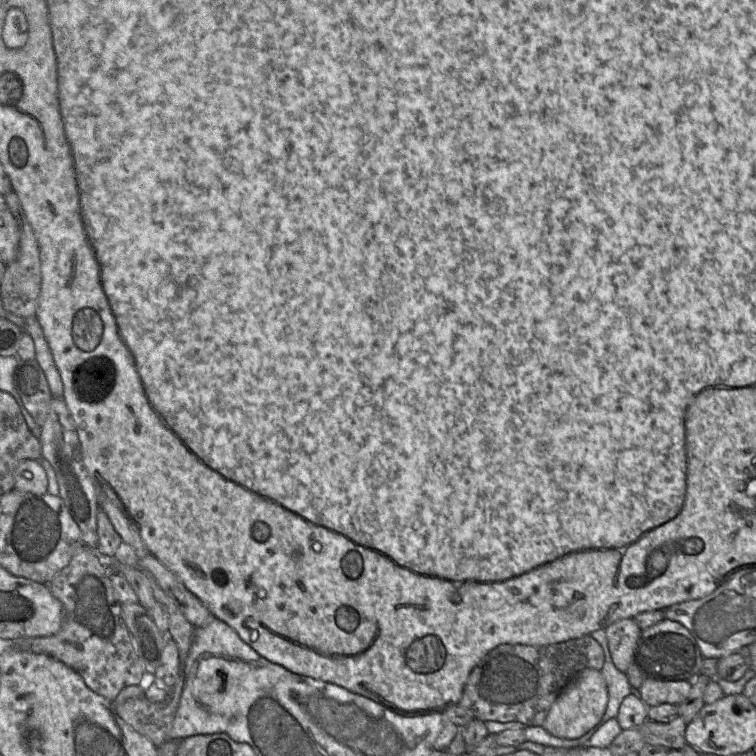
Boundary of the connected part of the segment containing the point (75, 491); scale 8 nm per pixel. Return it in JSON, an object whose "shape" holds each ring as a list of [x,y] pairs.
{"shape":[[[52,398],[46,421],[41,428],[39,440],[41,443],[41,459],[46,459],[55,472],[59,489],[58,495],[77,523],[84,545],[96,550],[98,489],[84,466],[80,441],[70,412],[63,399]]]}

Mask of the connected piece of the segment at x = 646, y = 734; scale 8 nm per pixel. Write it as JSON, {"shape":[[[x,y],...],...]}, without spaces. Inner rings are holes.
{"shape":[[[678,715],[669,723],[647,719],[638,729],[646,745],[662,745],[669,750],[681,750],[685,744],[687,723]]]}

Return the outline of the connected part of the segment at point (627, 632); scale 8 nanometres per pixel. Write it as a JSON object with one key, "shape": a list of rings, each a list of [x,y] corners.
{"shape":[[[632,618],[618,620],[604,630],[615,667],[626,673],[632,662],[642,630]]]}

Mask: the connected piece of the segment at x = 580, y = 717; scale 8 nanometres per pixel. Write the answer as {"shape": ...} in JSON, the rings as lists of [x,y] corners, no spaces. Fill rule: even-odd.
{"shape":[[[585,668],[559,693],[550,707],[542,727],[558,738],[579,738],[601,721],[607,709],[608,700],[608,689],[602,672]]]}

